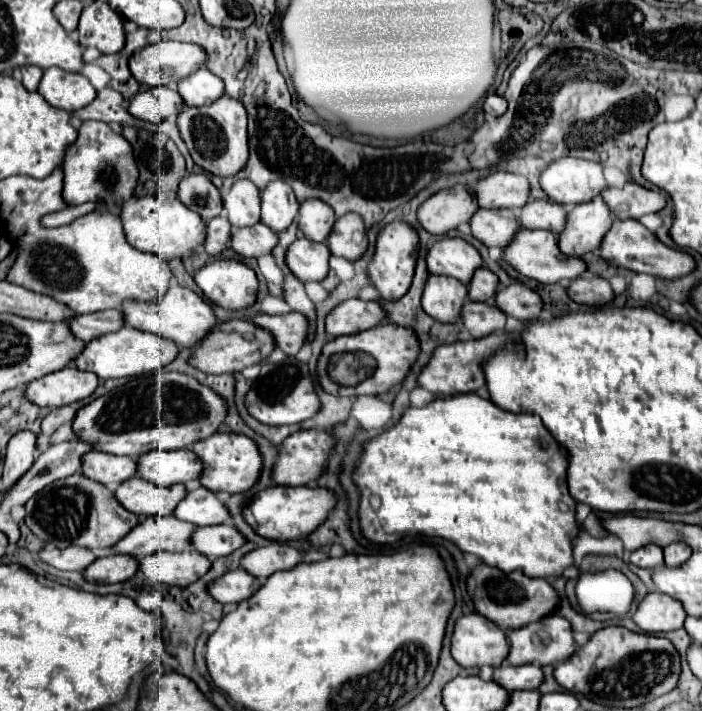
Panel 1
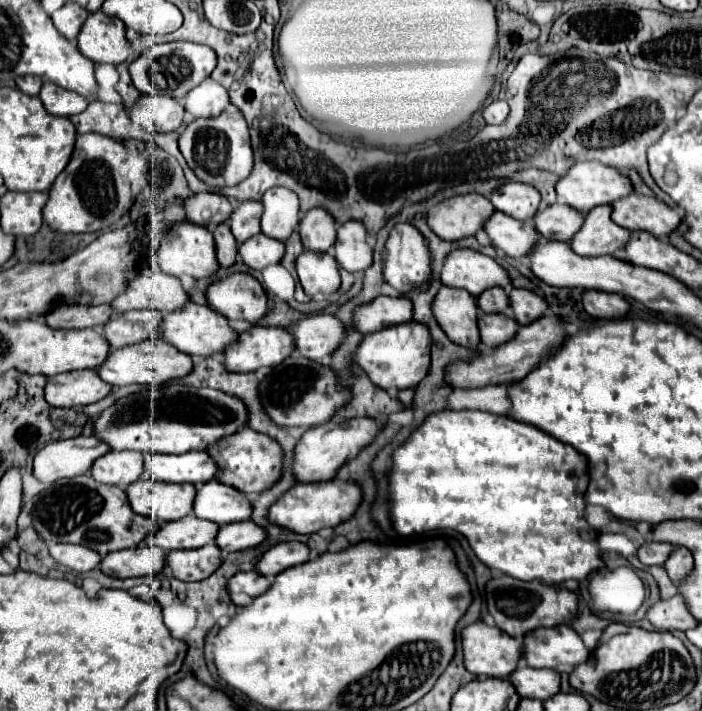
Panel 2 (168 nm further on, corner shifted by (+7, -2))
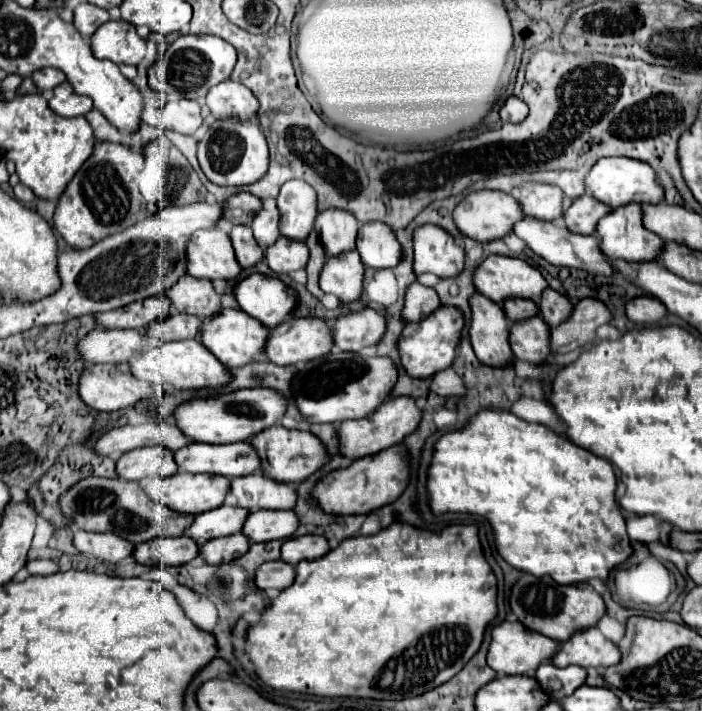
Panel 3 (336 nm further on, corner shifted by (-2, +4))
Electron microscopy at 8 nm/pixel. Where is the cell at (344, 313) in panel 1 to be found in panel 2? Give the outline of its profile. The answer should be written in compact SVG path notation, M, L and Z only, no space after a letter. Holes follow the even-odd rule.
M381 295L369 305L363 305L355 311L355 327L367 335L381 331L381 327L391 327L407 323L413 319L413 303L409 297L387 297Z

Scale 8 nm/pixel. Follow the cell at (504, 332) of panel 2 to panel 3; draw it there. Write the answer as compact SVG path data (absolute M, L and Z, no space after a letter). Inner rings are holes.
M540 315L528 317L526 321L512 321L508 341L516 359L542 363L550 355L548 325Z

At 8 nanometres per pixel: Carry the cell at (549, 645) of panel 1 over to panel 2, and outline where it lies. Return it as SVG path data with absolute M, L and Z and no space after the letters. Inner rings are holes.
M569 625L537 629L523 637L523 657L535 669L569 663L573 667L587 663L591 651L583 645L579 633Z

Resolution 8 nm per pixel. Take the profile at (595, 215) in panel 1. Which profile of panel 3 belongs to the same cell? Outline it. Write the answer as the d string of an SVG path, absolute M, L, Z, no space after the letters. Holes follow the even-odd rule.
M638 203L622 205L618 209L612 209L606 217L602 217L596 225L596 237L600 239L600 251L608 259L626 259L626 261L652 261L658 257L662 249L662 239L656 237L656 233L648 231L642 225L642 209Z

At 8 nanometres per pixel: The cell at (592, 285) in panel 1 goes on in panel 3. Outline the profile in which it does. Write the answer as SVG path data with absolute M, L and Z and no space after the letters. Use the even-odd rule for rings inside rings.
M642 295L626 301L626 315L634 323L654 323L660 317L664 317L664 313L666 313L664 305L654 297Z

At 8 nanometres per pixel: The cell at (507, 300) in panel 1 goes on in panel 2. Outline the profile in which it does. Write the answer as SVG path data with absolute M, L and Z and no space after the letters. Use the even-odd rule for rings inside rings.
M513 287L509 291L509 299L511 299L511 311L519 321L519 325L529 325L535 319L543 317L543 313L547 311L547 301L541 295L527 289Z

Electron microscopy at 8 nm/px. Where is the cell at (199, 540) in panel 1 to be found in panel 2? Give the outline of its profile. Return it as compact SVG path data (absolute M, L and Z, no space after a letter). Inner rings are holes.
M239 521L239 523L227 523L219 529L215 543L221 547L223 553L243 551L261 545L267 539L267 531L259 527L253 521Z

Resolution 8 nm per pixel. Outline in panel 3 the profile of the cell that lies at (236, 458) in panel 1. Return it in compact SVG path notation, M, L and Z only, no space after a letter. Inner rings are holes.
M274 425L274 427L268 427L260 433L256 433L250 439L250 445L256 449L256 453L260 457L260 471L264 475L268 475L272 481L286 483L286 485L304 481L306 477L310 477L318 467L322 467L328 461L326 451L324 451L322 443L318 441L318 437L314 437L312 433L306 433L306 431L286 429L282 425Z

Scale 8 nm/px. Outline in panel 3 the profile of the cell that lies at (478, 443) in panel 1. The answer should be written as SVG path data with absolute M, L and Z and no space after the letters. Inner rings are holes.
M484 409L484 411L476 413L462 429L444 433L434 445L434 455L432 455L432 461L430 461L430 467L428 467L428 487L426 487L426 491L428 491L428 505L430 505L434 515L444 515L444 513L450 511L450 513L470 513L470 515L484 517L492 527L496 549L498 549L498 553L502 555L504 561L508 561L512 567L516 567L520 571L526 571L526 573L532 573L536 577L550 575L560 585L582 583L582 581L588 581L588 579L606 579L612 567L620 565L622 561L626 561L632 555L630 539L626 535L624 517L622 517L622 511L620 511L620 507L614 499L616 475L614 475L614 469L612 469L610 461L590 453L584 447L578 447L578 445L570 443L568 439L560 437L556 431L548 429L546 425L528 423L528 421L512 415L510 411Z

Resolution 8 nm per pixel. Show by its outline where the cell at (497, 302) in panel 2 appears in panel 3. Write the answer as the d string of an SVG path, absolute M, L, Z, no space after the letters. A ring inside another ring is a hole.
M508 297L504 299L504 313L510 321L522 321L530 315L538 313L538 307L532 299L522 299L522 297Z

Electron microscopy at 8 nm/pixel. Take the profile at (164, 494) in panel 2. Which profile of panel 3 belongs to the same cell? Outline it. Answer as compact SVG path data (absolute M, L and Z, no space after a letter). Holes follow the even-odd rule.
M176 473L156 479L146 487L146 493L156 501L166 503L166 507L174 509L176 513L198 515L222 505L228 487L228 479L220 475Z

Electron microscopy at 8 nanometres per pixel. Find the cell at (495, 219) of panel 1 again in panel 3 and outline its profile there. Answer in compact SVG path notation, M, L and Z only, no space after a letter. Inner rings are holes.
M524 217L522 221L518 221L512 229L524 243L528 249L532 249L536 255L544 257L548 263L552 265L564 265L564 267L578 267L584 269L588 273L600 273L606 277L612 277L614 271L610 269L610 261L600 253L598 249L598 237L590 235L574 235L570 233L564 225L556 225L550 221L540 221L534 217Z

